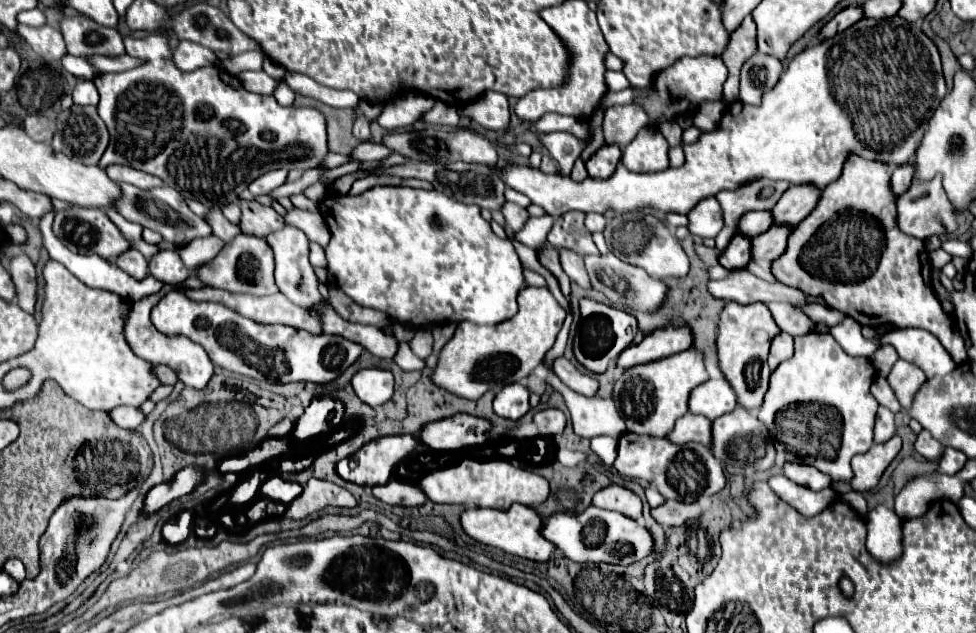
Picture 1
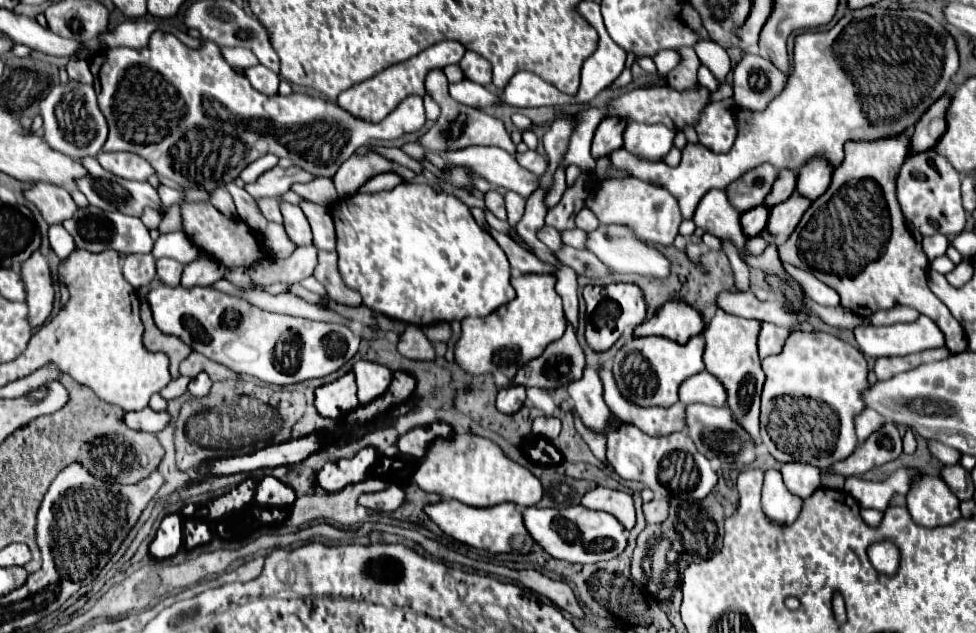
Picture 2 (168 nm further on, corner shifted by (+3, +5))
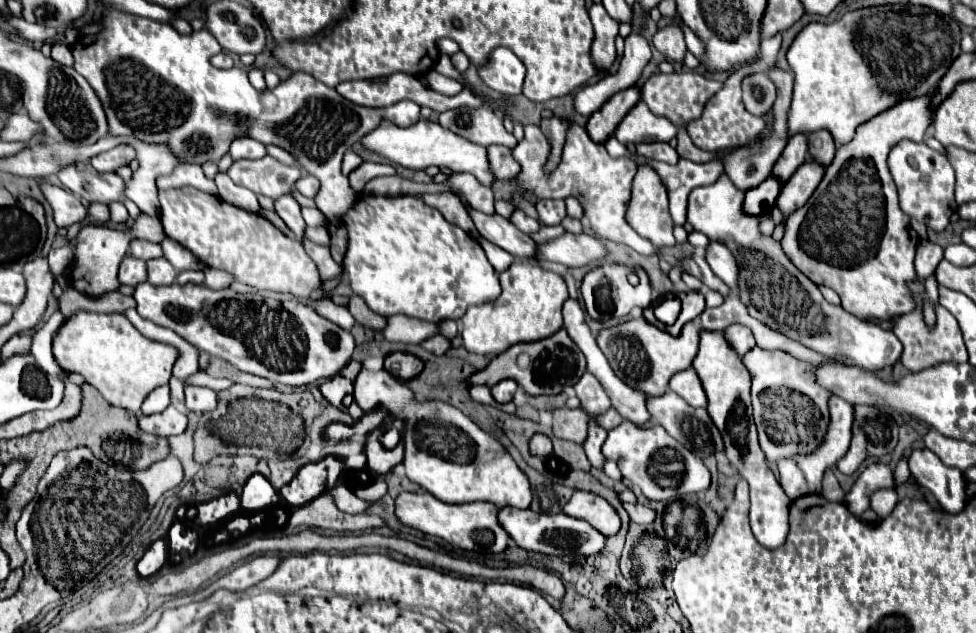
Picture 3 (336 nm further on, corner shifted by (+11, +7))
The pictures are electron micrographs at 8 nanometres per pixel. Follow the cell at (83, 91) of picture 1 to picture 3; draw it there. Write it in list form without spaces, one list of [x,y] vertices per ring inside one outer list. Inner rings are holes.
[[[55,44],[51,46],[51,58],[63,66],[73,66],[73,56],[71,56],[71,48],[63,46],[63,44]]]

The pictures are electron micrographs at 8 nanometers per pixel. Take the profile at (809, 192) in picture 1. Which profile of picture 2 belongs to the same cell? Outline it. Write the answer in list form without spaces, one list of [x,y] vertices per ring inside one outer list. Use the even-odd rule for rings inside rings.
[[[823,158],[807,162],[799,172],[797,172],[797,186],[795,192],[803,198],[817,200],[825,190],[829,188],[833,174],[833,166],[829,166]]]

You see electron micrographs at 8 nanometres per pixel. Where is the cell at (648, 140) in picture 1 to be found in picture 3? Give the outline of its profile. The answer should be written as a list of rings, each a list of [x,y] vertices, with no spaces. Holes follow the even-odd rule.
[[[637,102],[615,130],[619,142],[669,142],[677,136],[677,126],[665,116],[653,114],[645,102]]]

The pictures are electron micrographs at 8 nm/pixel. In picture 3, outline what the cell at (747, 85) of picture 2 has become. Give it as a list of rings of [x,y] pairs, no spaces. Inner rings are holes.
[[[749,74],[743,80],[743,102],[753,116],[765,116],[775,102],[775,84],[767,74]]]

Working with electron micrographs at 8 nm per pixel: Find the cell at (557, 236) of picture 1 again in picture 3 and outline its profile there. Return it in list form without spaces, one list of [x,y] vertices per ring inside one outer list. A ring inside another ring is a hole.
[[[539,200],[537,212],[541,216],[541,222],[547,224],[547,226],[555,226],[567,216],[563,200]]]

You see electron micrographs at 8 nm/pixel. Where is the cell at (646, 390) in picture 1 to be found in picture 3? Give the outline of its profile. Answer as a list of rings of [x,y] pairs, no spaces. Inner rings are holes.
[[[639,316],[619,326],[599,330],[597,344],[609,360],[611,368],[617,372],[617,376],[621,376],[621,380],[625,380],[625,384],[639,388],[645,394],[661,396],[661,392],[667,390],[669,378],[679,370],[689,368],[693,358],[697,356],[699,326],[695,322],[687,322],[679,336],[671,336],[669,332],[649,324],[643,316]]]

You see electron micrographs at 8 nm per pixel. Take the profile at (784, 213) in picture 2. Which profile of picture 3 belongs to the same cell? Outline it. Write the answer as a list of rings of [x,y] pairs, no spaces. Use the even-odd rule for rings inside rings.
[[[807,158],[797,168],[797,172],[785,182],[785,188],[781,188],[781,196],[777,198],[777,206],[781,208],[781,212],[789,216],[793,210],[801,208],[819,186],[823,174],[825,174],[825,166]]]

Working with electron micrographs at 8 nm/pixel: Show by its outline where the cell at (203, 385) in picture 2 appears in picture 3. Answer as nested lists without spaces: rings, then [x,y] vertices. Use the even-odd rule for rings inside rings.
[[[185,386],[185,406],[193,414],[207,414],[217,408],[217,396],[209,388],[197,388],[197,386]]]

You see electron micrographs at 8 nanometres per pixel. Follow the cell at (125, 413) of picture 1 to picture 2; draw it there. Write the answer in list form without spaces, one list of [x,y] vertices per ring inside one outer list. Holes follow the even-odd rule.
[[[149,406],[143,410],[133,410],[133,412],[125,412],[125,424],[133,430],[141,430],[141,432],[159,432],[165,428],[165,424],[169,422],[169,414],[167,412],[155,412]]]

